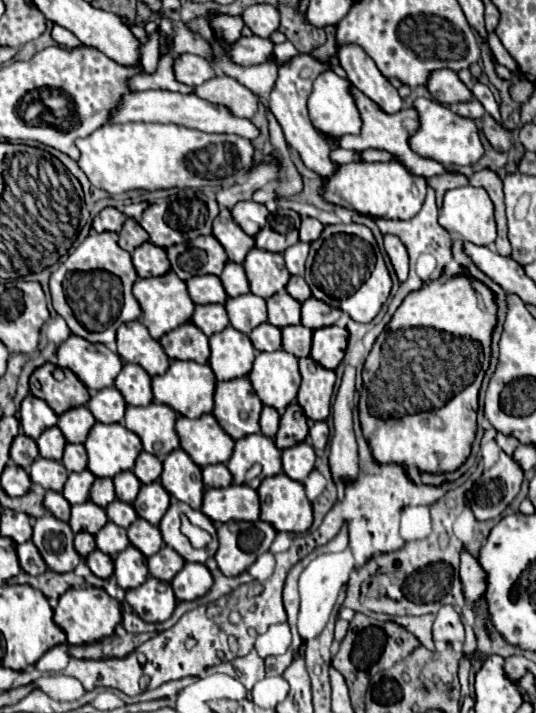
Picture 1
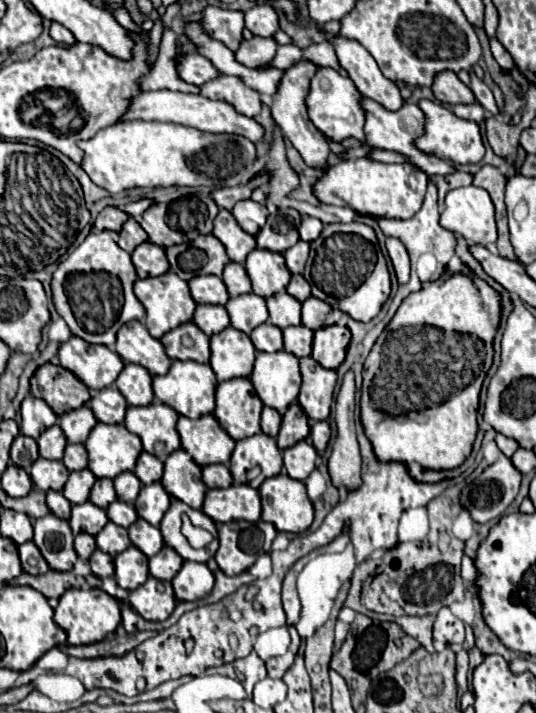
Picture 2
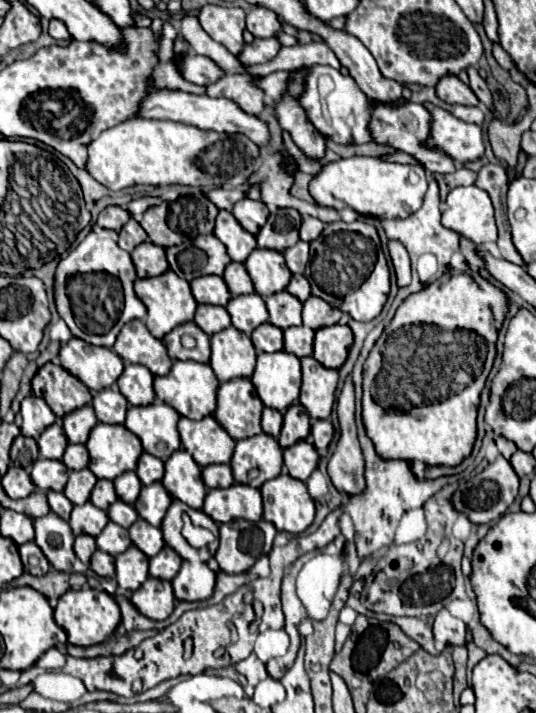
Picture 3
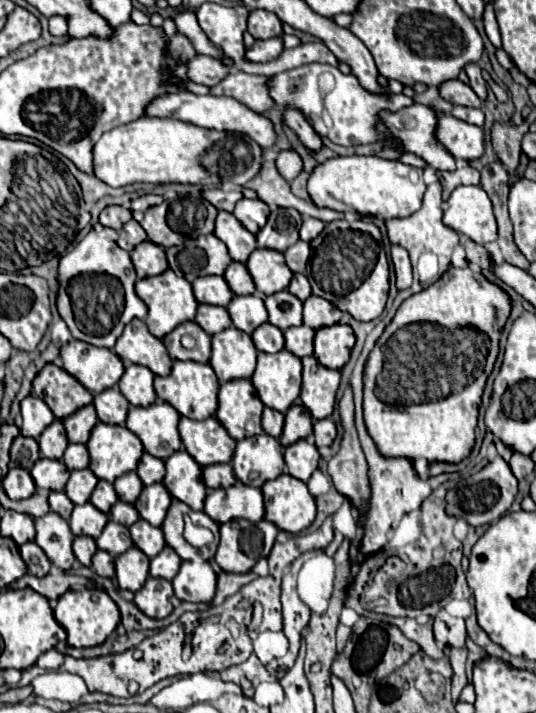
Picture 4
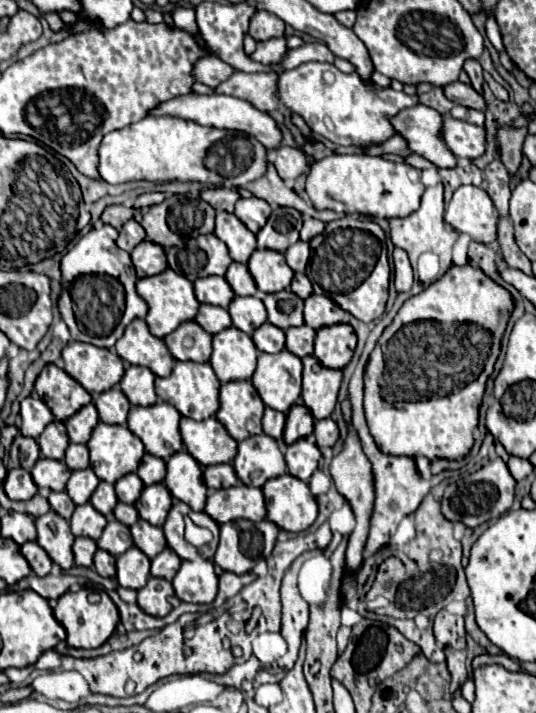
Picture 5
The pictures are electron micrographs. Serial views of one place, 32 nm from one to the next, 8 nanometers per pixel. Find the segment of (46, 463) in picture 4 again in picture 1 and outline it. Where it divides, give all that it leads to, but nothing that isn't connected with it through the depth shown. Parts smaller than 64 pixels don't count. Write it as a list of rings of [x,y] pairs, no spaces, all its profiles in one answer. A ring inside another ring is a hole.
[[[36,458],[30,468],[30,478],[32,482],[40,484],[46,490],[60,492],[64,482],[68,480],[68,470],[64,468],[62,462],[48,460],[48,458]]]

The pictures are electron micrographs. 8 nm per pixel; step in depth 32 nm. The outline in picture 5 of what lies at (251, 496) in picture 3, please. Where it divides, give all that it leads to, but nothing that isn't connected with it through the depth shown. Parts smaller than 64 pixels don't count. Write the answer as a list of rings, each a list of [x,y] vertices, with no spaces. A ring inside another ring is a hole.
[[[246,484],[228,490],[214,490],[208,496],[208,516],[218,524],[234,522],[238,518],[260,522],[266,518],[266,502],[260,488]]]

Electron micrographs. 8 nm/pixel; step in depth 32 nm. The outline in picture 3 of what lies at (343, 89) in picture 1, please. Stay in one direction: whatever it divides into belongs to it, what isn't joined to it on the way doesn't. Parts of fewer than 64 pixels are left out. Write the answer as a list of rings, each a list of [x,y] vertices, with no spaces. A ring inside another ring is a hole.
[[[322,64],[308,66],[308,80],[304,80],[304,92],[300,92],[300,106],[304,108],[308,120],[324,138],[330,138],[332,142],[344,146],[372,142],[372,132],[368,126],[376,104],[380,102],[364,96],[364,92],[360,92],[352,76],[344,76],[340,74],[340,70],[332,66]],[[324,80],[328,80],[328,84]]]

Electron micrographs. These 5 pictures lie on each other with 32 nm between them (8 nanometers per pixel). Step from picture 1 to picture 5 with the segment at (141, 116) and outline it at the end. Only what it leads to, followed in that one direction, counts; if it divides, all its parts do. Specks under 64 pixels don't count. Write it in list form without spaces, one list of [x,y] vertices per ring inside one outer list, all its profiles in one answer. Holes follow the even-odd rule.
[[[216,94],[178,96],[178,98],[172,98],[164,104],[160,104],[156,110],[152,110],[152,116],[180,116],[180,118],[194,120],[204,126],[240,130],[240,132],[246,132],[246,134],[258,138],[266,148],[278,148],[282,142],[282,132],[280,132],[276,120],[268,112],[260,112],[258,108],[252,108],[252,104],[248,104],[248,100],[236,100],[234,96],[216,96]]]

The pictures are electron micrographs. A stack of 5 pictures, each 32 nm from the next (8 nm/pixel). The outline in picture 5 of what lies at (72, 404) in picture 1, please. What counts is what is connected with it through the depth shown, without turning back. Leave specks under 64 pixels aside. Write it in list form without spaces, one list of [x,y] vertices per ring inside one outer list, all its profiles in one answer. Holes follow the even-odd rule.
[[[46,364],[36,378],[36,394],[52,410],[56,420],[68,420],[90,402],[90,394],[56,364]]]

